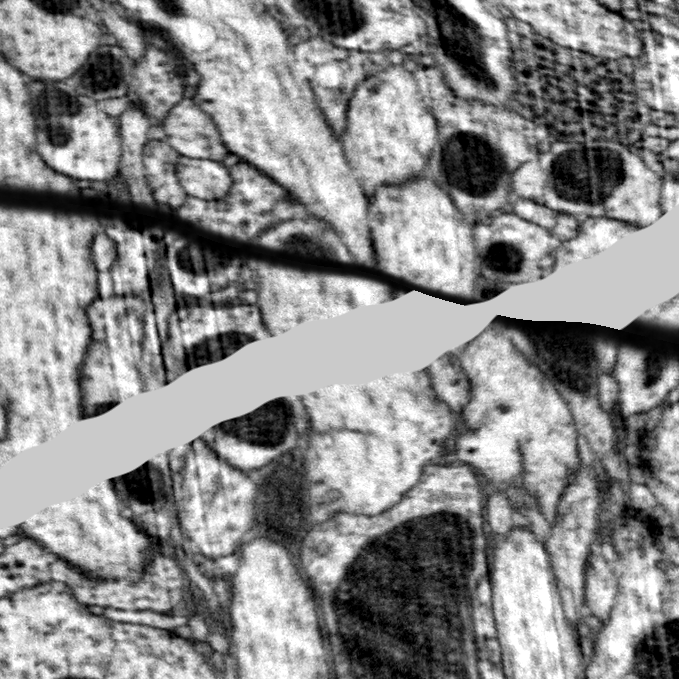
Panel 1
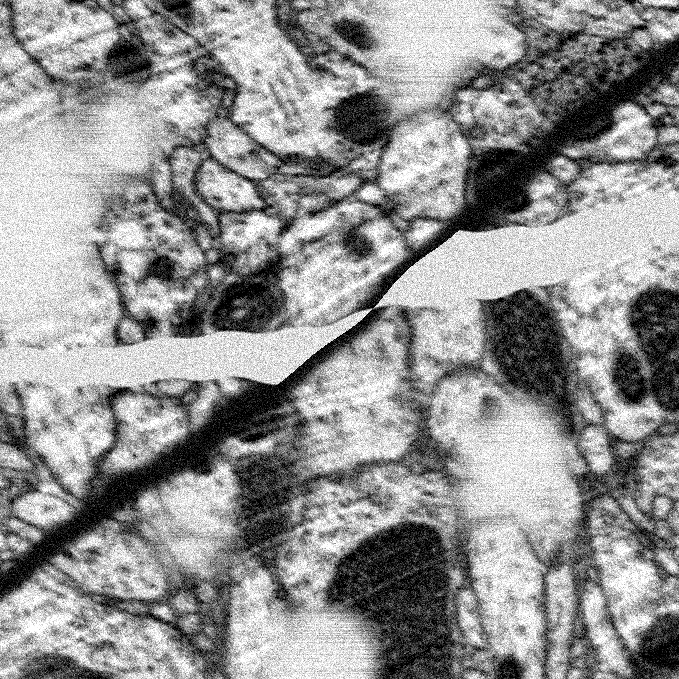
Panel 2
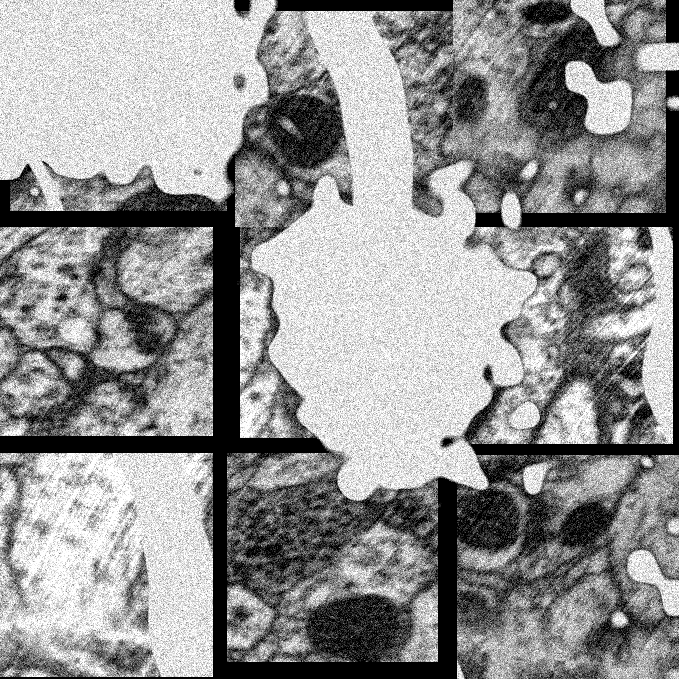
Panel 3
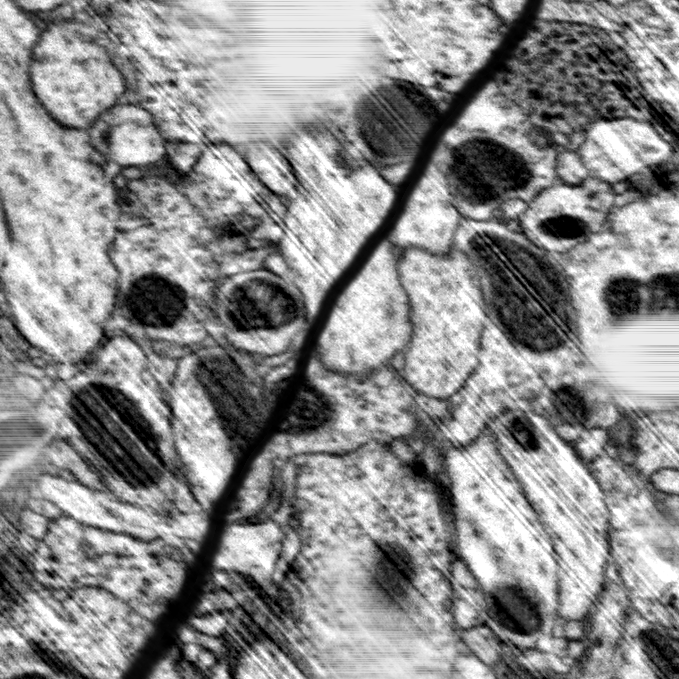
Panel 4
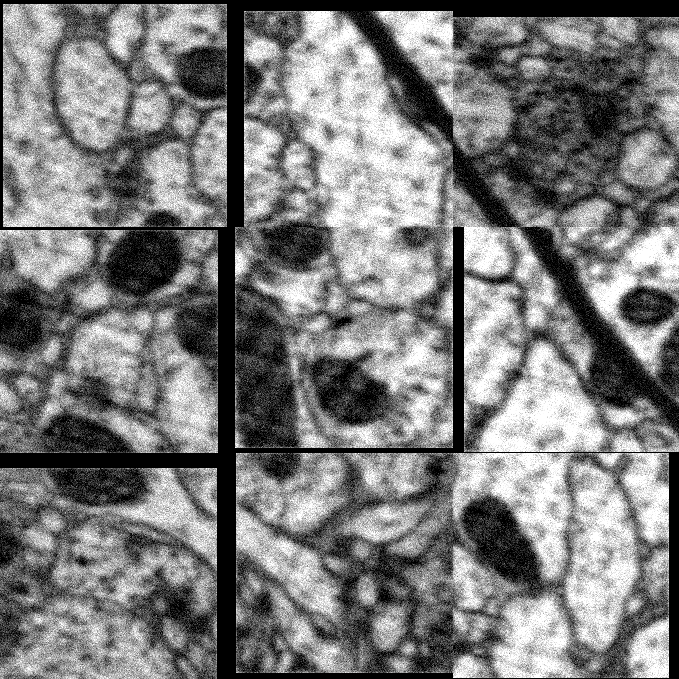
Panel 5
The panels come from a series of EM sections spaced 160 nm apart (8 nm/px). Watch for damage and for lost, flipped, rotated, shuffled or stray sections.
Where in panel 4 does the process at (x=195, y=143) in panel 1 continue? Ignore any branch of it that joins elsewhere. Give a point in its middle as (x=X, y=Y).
(x=272, y=168)

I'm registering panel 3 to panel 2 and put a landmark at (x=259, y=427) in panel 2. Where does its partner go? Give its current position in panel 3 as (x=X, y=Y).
(x=130, y=657)

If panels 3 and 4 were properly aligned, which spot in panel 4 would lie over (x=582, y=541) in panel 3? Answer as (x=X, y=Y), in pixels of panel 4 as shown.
(x=148, y=326)

